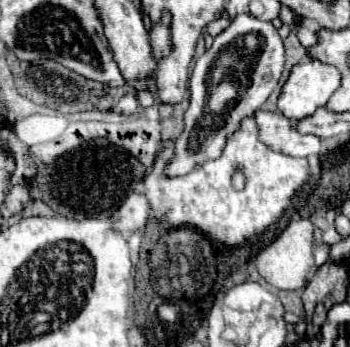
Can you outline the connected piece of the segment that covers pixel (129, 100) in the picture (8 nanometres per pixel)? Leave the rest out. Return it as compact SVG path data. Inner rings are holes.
M125 95L125 97L117 103L115 111L121 113L121 115L133 115L133 113L137 111L137 99L135 99L135 95Z

